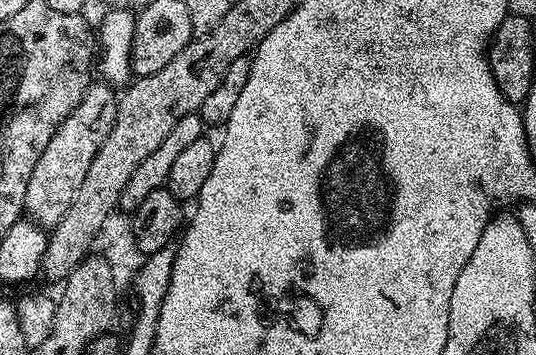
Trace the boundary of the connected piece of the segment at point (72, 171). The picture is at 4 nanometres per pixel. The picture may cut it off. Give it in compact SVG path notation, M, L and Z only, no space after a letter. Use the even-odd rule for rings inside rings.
M92 82L88 86L81 102L77 102L65 122L61 122L53 138L49 138L49 146L45 146L41 158L37 158L37 166L33 166L33 174L29 174L23 203L26 219L44 230L50 230L61 222L61 218L65 218L65 210L73 206L73 198L77 198L77 190L81 190L89 165L101 150L101 142L105 142L105 138L109 138L109 130L113 130L118 105L119 96L112 85Z

